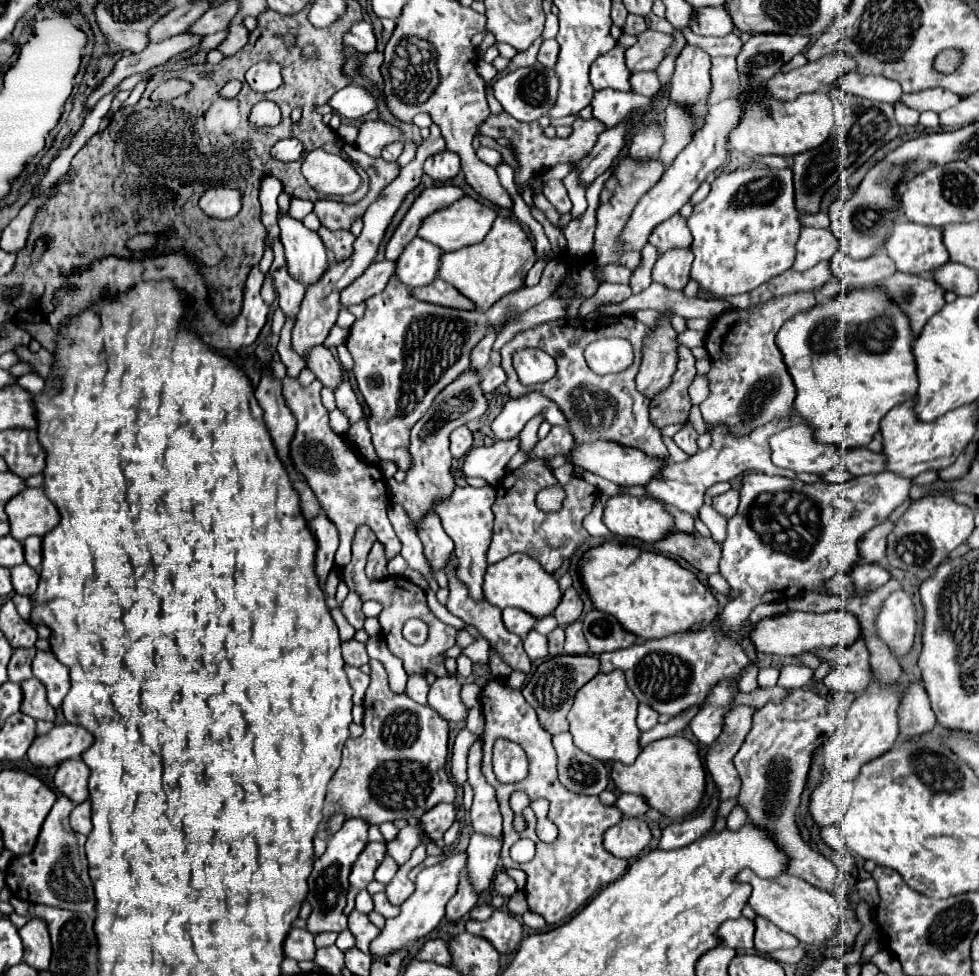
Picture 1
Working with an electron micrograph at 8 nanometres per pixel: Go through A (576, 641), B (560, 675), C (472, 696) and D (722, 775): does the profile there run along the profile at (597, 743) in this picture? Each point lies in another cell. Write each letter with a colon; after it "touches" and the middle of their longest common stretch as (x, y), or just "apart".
A: apart
B: touches (574, 700)
C: apart
D: apart

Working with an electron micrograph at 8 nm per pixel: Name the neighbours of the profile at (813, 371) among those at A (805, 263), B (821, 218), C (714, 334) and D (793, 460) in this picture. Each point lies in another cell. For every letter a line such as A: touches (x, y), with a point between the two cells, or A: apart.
A: apart
B: apart
C: touches (782, 353)
D: touches (813, 435)

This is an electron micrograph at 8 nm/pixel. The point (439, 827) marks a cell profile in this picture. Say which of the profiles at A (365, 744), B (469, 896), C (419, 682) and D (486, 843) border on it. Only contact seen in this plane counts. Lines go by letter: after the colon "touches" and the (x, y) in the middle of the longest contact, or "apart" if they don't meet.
A: touches (434, 806)
B: apart
C: apart
D: apart

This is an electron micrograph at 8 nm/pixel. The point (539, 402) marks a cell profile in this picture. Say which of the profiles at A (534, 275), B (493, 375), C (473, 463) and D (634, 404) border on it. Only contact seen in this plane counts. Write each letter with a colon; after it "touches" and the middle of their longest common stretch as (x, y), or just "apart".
A: apart
B: apart
C: touches (507, 439)
D: touches (548, 399)

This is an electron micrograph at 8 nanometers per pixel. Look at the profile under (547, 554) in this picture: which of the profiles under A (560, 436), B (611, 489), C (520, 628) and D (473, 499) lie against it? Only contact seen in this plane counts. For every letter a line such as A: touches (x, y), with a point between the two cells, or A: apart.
A: touches (538, 457)
B: touches (588, 482)
C: apart
D: touches (492, 526)

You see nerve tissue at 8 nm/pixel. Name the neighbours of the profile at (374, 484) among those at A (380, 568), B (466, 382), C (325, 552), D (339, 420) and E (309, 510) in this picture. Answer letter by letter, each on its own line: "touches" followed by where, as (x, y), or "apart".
A: touches (383, 549)
B: touches (387, 491)
C: touches (338, 534)
D: touches (332, 426)
E: touches (312, 491)

